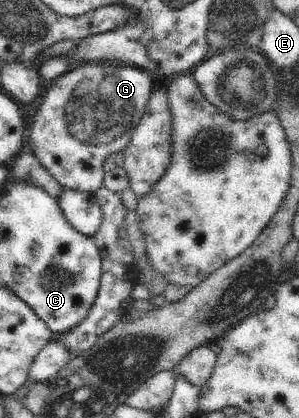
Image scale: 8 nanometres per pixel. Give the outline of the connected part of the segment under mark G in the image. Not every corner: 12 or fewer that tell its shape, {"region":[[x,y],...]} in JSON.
{"region":[[74,67],[28,141],[65,190],[96,193],[153,91],[139,67]]}

